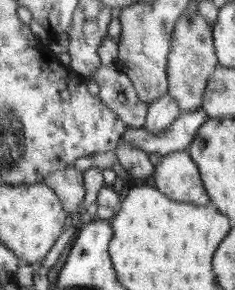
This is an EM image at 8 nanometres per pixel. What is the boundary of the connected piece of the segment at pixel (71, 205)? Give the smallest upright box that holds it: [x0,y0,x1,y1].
[43,166,86,217]

